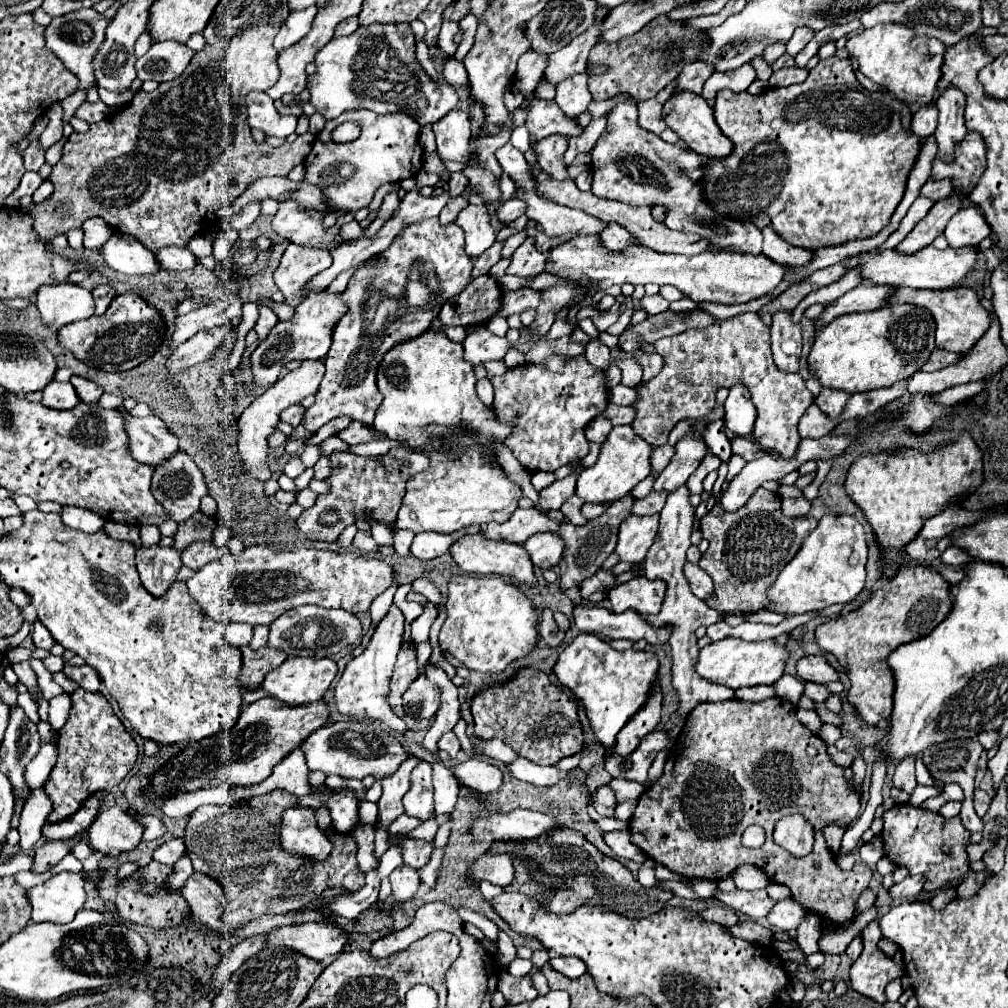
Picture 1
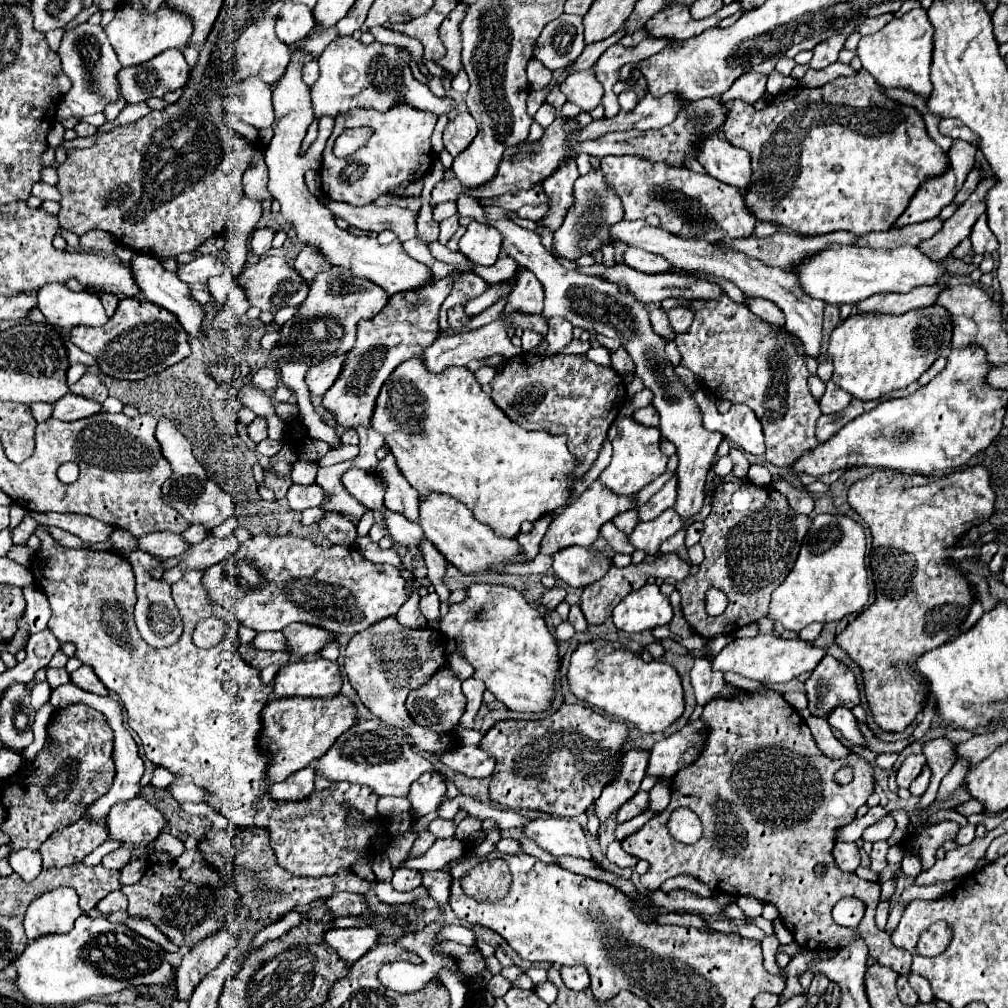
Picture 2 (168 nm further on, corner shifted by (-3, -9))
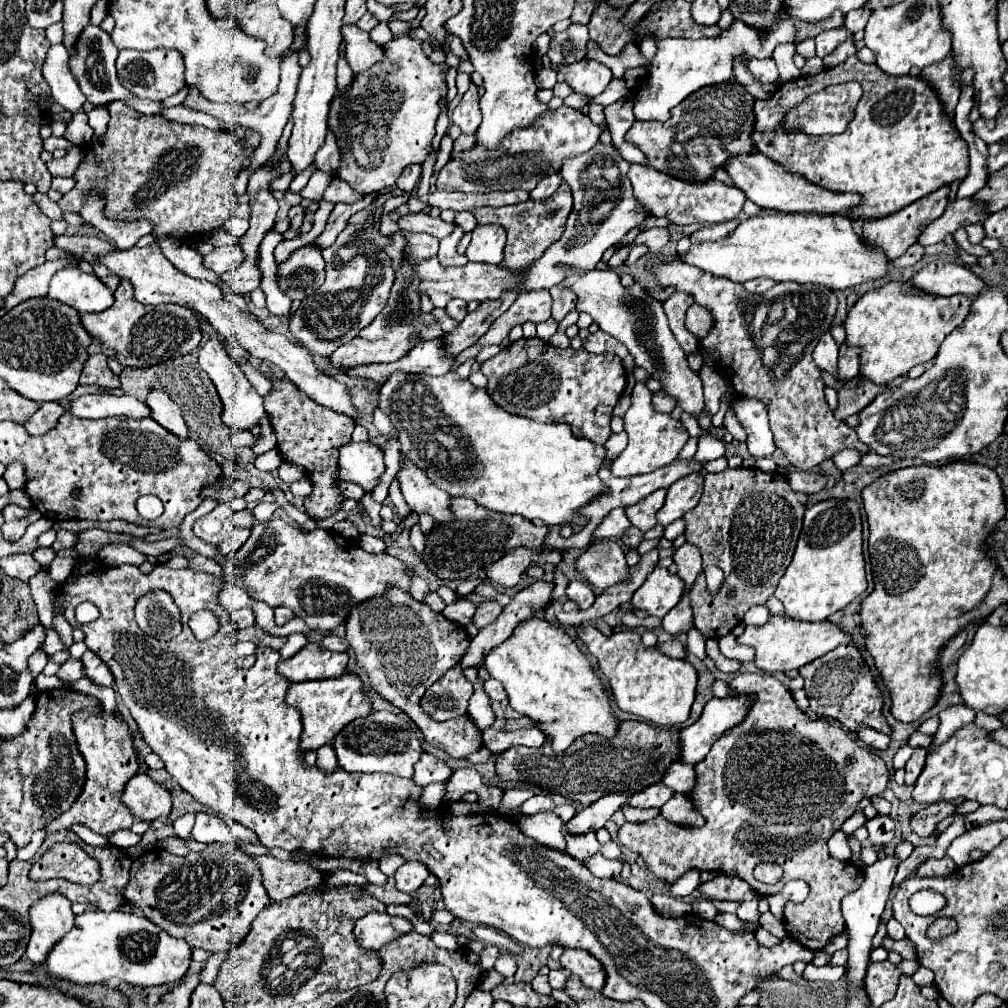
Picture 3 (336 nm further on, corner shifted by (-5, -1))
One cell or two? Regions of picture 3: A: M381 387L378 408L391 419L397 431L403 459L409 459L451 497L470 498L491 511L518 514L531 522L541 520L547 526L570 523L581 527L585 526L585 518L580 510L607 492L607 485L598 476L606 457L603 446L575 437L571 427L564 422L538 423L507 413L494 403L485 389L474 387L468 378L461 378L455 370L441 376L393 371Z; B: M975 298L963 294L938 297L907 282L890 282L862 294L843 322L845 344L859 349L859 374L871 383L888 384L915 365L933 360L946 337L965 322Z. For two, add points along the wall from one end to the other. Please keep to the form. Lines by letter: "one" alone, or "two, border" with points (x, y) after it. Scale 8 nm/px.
A: one
B: one

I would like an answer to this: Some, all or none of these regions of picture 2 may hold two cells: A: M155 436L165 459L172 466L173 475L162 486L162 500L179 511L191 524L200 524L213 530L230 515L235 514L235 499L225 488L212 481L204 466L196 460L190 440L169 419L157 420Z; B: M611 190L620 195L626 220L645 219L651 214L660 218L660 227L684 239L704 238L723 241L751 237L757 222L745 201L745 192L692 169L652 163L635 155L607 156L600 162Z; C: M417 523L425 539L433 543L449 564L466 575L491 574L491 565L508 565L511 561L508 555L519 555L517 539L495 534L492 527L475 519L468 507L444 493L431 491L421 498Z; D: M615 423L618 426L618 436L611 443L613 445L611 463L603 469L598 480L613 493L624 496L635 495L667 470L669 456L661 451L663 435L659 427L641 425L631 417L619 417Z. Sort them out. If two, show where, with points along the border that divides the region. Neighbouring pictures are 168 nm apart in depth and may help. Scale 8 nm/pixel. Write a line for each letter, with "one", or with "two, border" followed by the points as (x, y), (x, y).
A: one
B: one
C: one
D: one

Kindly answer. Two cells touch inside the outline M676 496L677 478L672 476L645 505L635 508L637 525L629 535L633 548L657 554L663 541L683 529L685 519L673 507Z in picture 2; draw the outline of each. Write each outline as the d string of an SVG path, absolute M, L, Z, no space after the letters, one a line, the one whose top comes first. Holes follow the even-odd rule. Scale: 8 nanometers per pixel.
M672 476L647 503L635 508L637 522L652 521L666 509L674 506L677 496L677 478Z
M672 506L652 521L637 522L634 531L629 535L630 543L636 550L657 554L660 544L677 531L681 531L684 522L685 519L682 519Z

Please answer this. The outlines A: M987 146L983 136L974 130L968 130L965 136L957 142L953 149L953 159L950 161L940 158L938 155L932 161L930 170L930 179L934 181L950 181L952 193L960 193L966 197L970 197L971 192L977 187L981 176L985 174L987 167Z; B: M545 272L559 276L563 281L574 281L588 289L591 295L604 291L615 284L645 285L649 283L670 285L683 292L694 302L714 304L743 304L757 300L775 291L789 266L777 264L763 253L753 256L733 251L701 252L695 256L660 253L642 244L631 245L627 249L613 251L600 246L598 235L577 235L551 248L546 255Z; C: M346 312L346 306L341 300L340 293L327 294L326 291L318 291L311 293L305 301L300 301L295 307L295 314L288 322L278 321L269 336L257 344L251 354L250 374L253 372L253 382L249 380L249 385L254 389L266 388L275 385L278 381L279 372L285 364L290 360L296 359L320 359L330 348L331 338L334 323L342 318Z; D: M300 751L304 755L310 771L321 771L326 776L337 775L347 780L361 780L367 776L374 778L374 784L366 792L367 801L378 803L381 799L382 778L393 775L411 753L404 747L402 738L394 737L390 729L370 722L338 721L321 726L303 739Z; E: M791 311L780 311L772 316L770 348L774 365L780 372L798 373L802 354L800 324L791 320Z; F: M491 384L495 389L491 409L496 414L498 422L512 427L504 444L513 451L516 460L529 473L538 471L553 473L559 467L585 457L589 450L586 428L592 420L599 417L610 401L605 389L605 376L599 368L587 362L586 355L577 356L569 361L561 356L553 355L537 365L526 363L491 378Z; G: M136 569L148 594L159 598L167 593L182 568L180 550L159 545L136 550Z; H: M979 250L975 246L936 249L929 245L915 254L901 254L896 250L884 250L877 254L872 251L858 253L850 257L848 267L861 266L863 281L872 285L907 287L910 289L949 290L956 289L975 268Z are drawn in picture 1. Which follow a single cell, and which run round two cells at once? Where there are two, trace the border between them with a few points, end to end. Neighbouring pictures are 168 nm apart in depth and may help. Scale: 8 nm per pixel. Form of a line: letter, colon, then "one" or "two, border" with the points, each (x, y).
A: one
B: one
C: one
D: one
E: one
F: one
G: one
H: one

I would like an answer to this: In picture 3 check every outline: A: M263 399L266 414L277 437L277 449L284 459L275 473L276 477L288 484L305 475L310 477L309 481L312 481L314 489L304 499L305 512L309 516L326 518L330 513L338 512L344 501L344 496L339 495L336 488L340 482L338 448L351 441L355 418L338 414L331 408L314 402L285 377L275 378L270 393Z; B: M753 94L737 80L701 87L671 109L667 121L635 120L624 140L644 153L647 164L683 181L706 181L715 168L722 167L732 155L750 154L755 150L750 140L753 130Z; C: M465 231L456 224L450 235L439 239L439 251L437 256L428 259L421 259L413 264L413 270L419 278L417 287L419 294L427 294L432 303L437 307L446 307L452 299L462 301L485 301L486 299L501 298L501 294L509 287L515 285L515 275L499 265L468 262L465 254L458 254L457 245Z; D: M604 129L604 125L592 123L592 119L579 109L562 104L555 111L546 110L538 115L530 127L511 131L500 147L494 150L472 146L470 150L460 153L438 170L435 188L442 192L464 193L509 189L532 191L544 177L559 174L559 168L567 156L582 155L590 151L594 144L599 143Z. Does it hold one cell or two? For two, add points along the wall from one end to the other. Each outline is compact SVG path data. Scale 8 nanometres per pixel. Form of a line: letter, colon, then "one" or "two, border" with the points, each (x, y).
A: two, border (284, 460), (299, 464), (306, 474)
B: one
C: two, border (437, 255), (437, 259), (445, 266), (462, 265), (469, 262)
D: one

